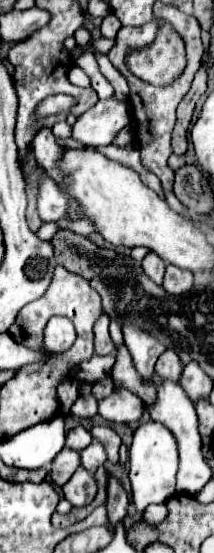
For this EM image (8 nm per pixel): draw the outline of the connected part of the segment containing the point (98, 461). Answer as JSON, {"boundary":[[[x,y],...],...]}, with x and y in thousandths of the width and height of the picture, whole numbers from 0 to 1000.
{"boundary":[[[435,797],[416,808],[397,808],[397,812],[379,816],[379,841],[388,841],[407,852],[425,852],[425,855],[444,855],[453,844],[491,841],[491,834],[500,834],[491,812],[481,812],[472,801],[453,801],[453,797]]]}

